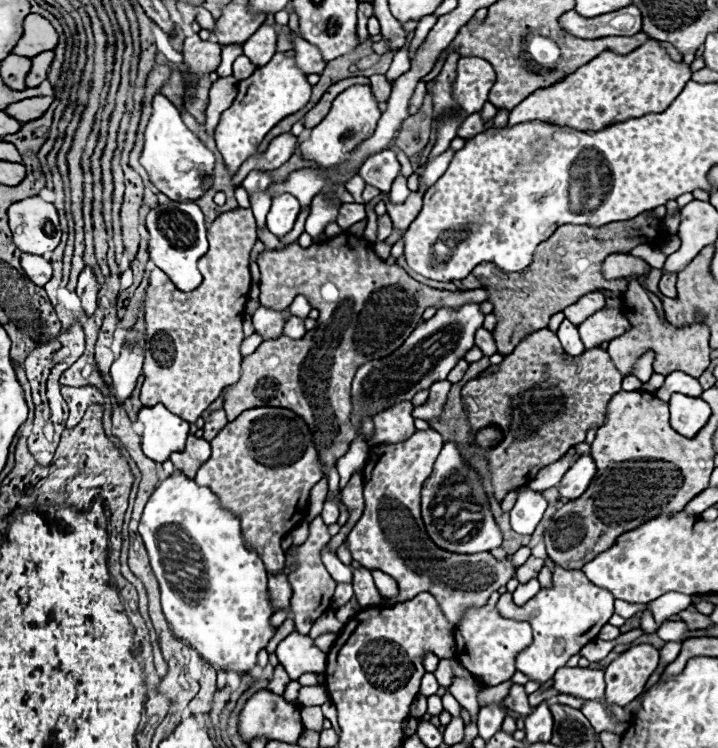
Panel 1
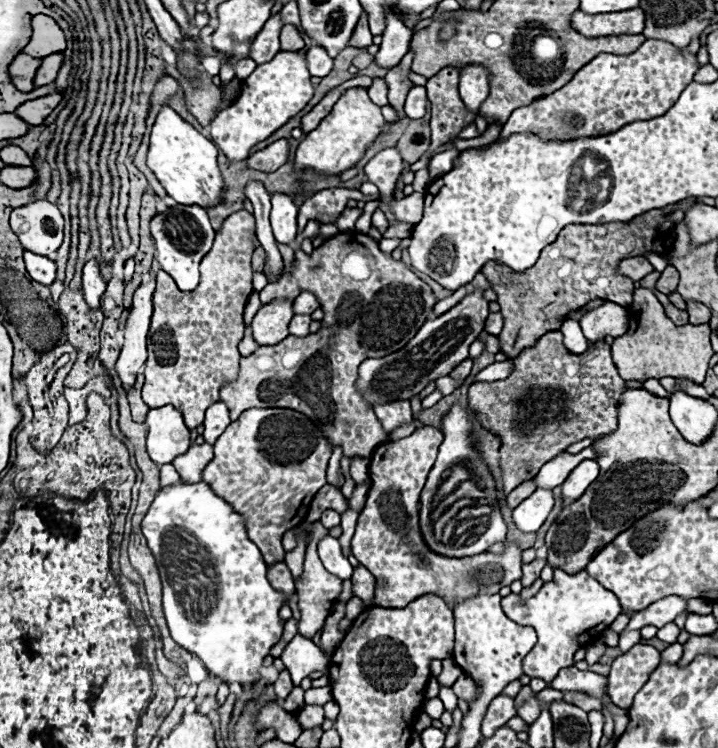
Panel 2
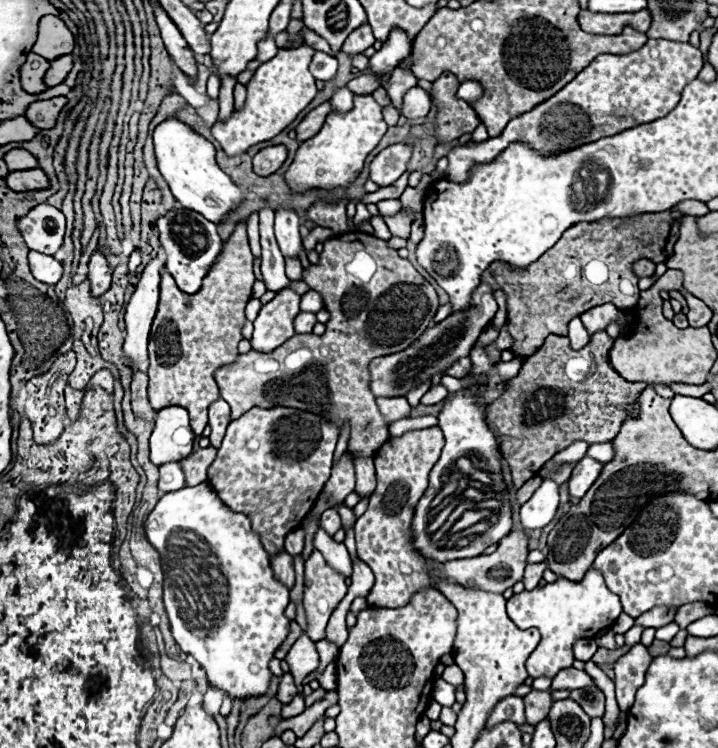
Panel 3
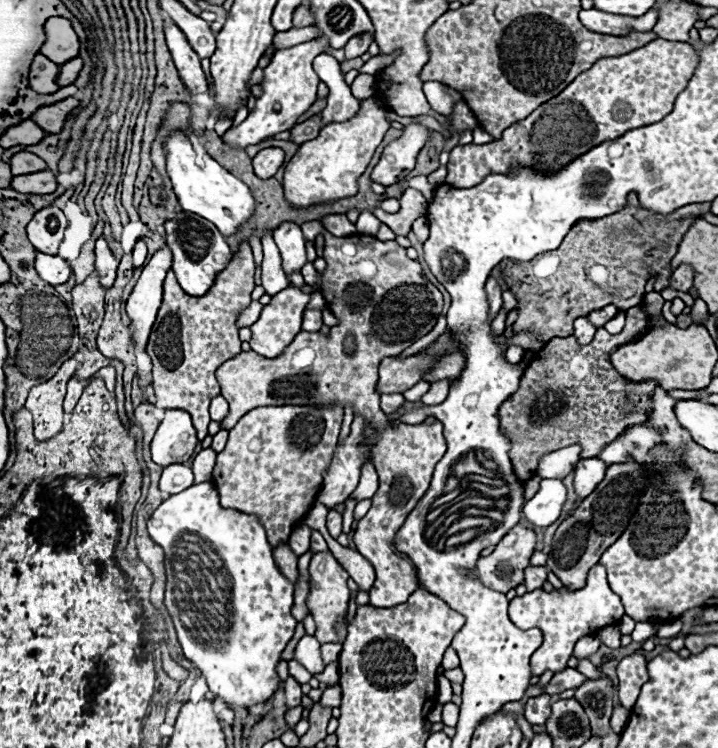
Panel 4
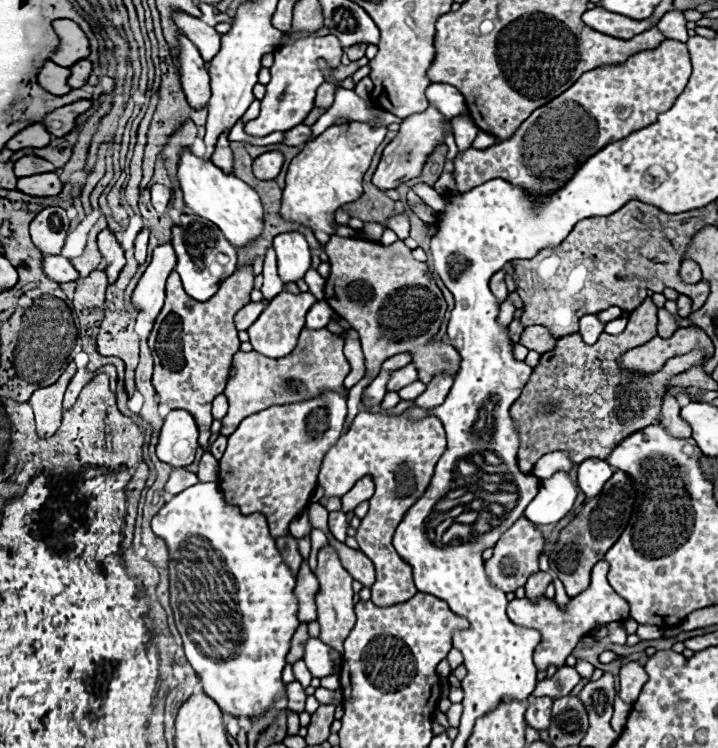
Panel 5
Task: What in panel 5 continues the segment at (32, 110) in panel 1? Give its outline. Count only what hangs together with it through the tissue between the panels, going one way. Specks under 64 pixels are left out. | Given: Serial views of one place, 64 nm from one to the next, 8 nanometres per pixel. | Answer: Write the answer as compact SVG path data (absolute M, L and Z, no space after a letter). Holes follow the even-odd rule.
M80 100L80 102L74 102L74 104L62 106L62 108L54 110L54 112L50 112L50 114L46 114L42 124L48 128L50 134L66 136L66 134L70 134L76 128L78 116L88 112L92 106L94 106L92 100Z

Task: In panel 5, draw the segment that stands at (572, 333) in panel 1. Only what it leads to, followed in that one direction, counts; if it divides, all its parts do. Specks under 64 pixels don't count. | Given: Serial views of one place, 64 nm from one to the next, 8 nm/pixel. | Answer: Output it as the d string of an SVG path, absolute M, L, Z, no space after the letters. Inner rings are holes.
M582 316L580 320L580 334L584 338L586 344L594 344L594 340L598 340L598 336L604 332L604 326L598 316Z

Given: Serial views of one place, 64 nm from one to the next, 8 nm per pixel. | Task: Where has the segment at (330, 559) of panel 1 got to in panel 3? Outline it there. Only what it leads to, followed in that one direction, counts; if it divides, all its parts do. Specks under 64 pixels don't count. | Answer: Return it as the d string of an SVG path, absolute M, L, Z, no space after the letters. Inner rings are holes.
M318 530L314 534L314 548L324 554L326 562L334 570L342 572L344 576L350 576L350 556L348 556L348 550L346 550L344 544L334 542L324 530Z

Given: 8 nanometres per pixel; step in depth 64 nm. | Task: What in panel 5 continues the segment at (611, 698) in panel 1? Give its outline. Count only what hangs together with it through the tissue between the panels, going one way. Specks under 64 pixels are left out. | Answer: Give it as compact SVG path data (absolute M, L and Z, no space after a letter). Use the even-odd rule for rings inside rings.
M628 662L620 670L620 698L626 704L636 702L642 684L646 682L646 672L638 662Z

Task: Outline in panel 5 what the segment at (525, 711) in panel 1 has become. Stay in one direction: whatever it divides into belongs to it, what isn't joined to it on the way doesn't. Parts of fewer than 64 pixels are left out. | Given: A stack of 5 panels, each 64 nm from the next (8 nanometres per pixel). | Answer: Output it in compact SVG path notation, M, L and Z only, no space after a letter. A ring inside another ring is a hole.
M530 696L528 698L528 710L526 710L526 722L528 726L536 730L546 730L550 726L550 716L552 716L552 702L554 698L550 696Z

